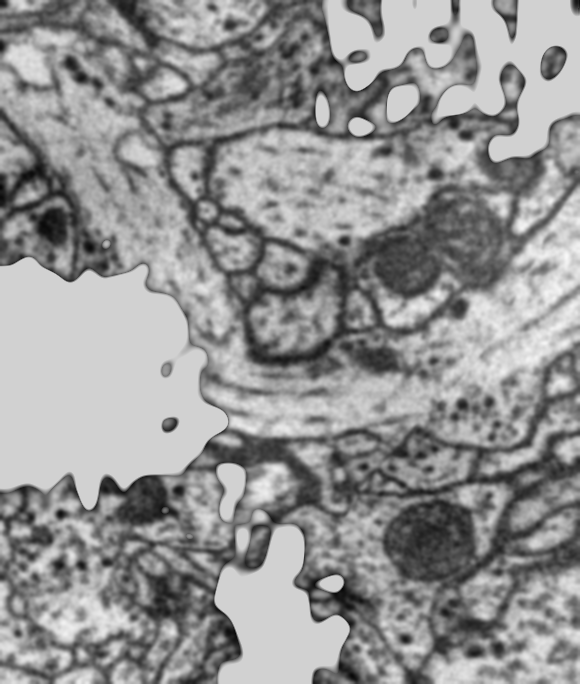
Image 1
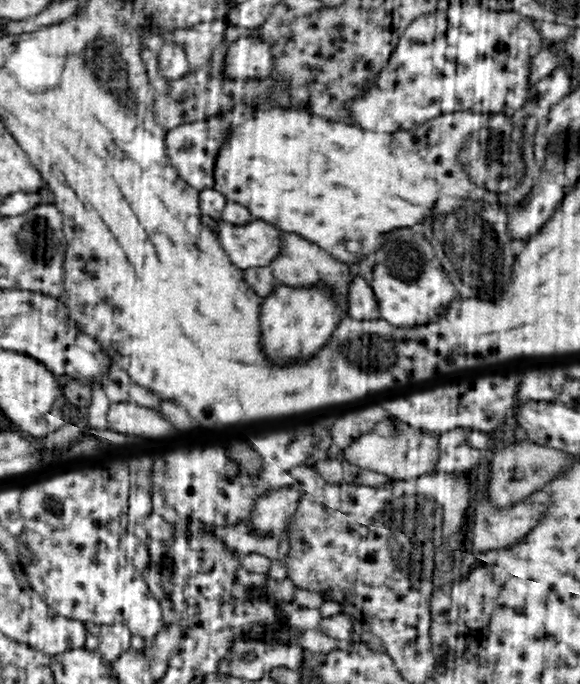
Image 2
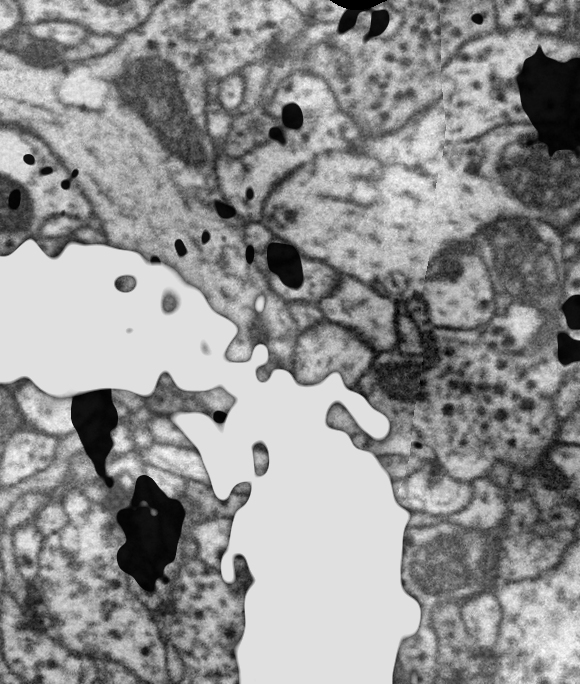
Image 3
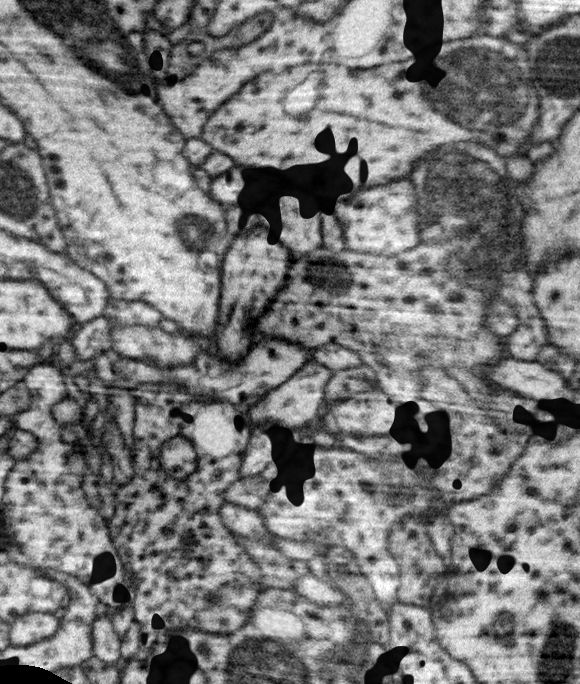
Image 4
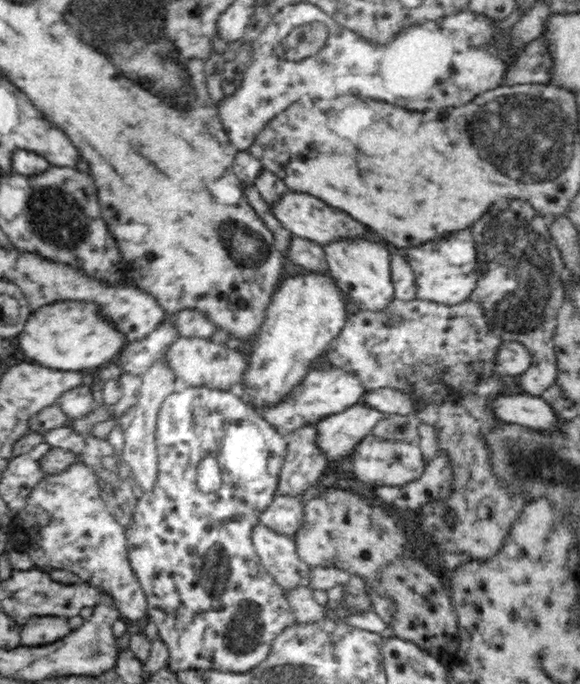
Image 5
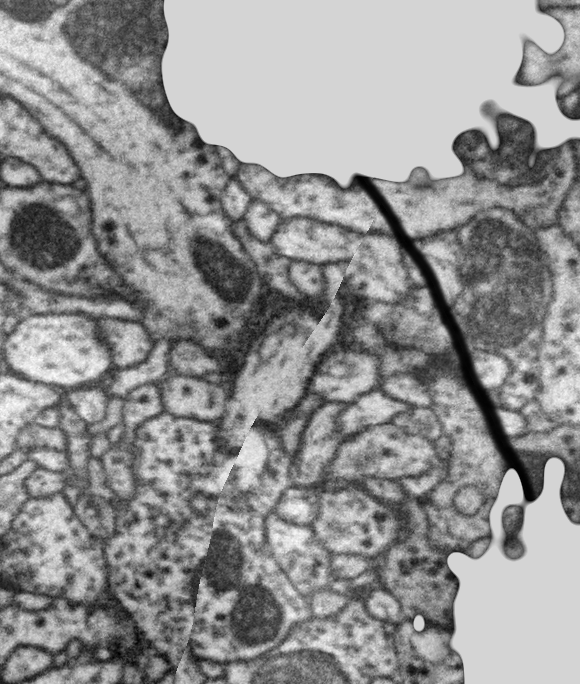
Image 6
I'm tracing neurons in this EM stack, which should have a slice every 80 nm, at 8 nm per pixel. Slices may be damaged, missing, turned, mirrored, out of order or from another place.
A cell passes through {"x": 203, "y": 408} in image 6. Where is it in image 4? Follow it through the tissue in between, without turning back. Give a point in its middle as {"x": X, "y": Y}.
{"x": 154, "y": 345}

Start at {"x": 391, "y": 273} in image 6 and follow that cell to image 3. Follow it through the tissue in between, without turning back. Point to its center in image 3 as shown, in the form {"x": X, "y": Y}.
{"x": 375, "y": 318}

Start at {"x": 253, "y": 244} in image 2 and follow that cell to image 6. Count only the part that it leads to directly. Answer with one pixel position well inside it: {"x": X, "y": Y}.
{"x": 318, "y": 243}

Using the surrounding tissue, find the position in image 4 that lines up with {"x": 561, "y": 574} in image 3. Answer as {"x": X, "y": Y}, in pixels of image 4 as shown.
{"x": 518, "y": 489}

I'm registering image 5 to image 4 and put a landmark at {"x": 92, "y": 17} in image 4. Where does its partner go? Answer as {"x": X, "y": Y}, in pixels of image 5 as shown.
{"x": 149, "y": 34}

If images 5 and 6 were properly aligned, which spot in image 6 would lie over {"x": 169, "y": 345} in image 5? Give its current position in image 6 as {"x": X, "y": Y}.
{"x": 151, "y": 374}

